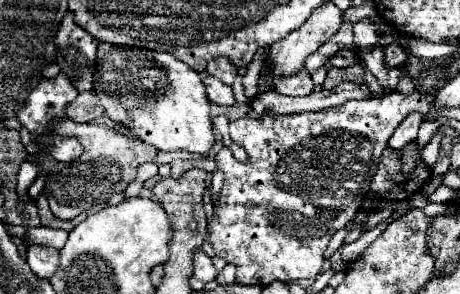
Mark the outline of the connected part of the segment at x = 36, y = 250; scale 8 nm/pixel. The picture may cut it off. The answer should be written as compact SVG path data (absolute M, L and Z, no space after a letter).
M31 246L27 250L27 264L37 276L49 278L49 274L59 266L59 250L53 246Z

